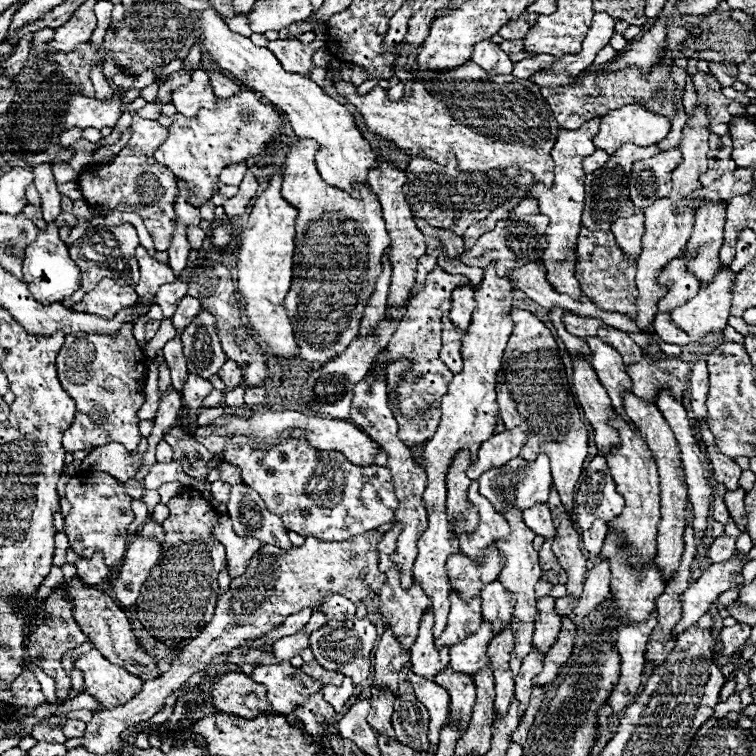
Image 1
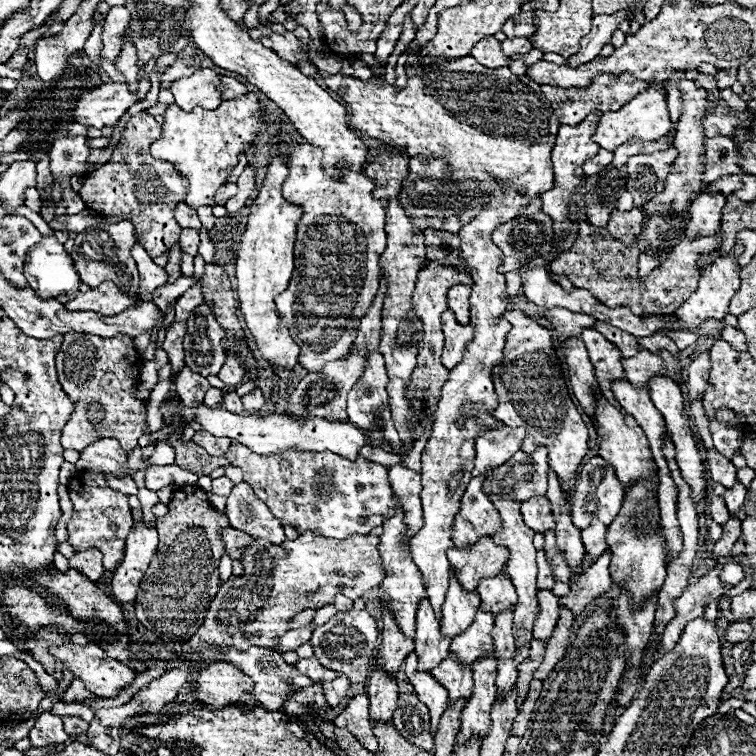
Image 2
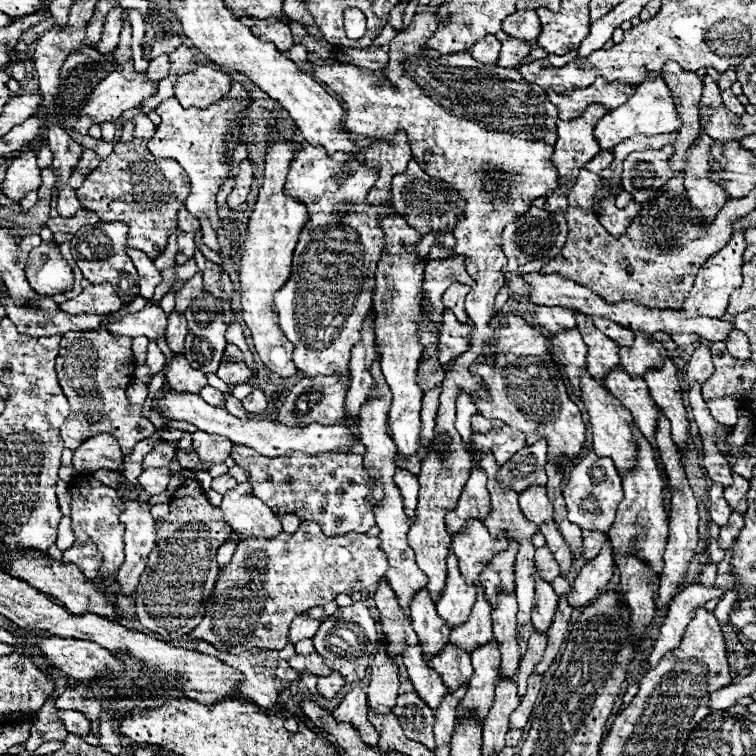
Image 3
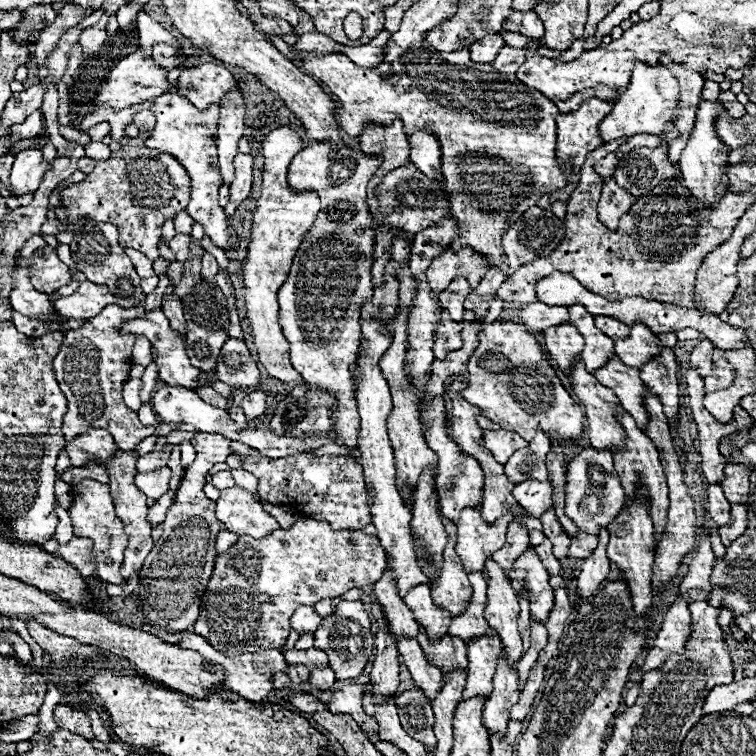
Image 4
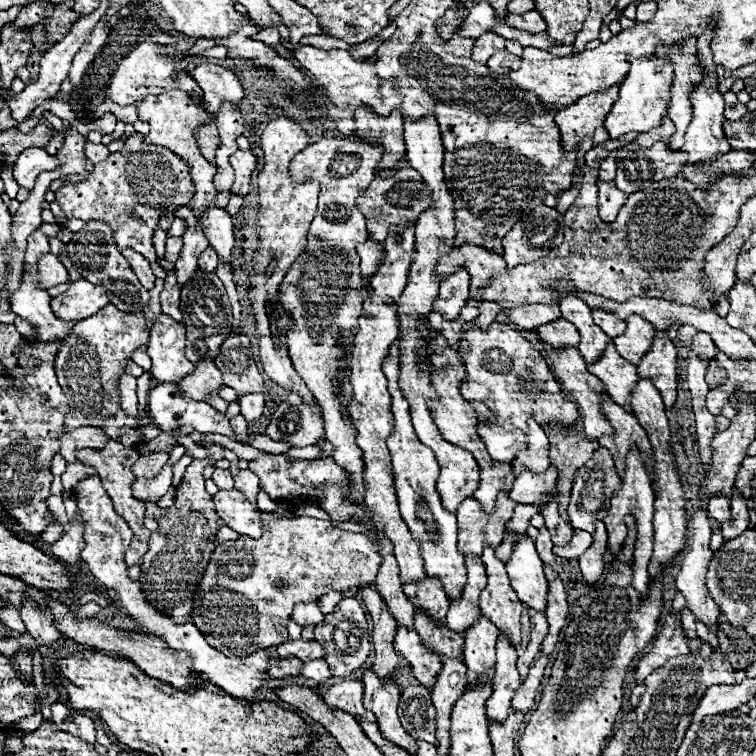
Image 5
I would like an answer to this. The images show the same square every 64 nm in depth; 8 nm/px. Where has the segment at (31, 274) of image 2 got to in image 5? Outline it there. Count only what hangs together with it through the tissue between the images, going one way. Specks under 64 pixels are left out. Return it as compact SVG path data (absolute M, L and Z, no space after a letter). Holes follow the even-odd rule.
M52 252L40 254L40 258L38 258L38 282L40 282L40 288L50 290L50 288L54 288L58 284L64 284L68 280L70 280L70 274L64 268L64 264L58 260L56 254L52 254Z

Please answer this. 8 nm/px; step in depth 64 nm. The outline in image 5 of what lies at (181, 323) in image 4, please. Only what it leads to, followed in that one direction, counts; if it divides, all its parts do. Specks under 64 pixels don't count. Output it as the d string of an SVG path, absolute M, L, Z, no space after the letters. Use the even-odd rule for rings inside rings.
M168 274L164 290L160 294L162 300L162 312L166 316L172 316L172 320L182 322L182 312L180 312L180 290L178 290L178 282L174 274Z

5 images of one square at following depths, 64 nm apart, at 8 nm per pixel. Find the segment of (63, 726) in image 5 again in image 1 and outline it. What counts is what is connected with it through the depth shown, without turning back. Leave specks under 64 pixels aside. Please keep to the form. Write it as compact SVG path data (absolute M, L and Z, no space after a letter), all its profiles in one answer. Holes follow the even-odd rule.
M68 720L68 724L62 728L66 738L80 738L86 730L86 724L82 720Z

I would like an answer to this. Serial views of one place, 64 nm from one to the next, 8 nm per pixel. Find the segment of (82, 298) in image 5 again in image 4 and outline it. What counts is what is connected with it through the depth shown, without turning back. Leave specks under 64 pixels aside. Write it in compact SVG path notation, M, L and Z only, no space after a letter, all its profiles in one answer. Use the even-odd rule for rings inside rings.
M82 282L72 296L62 296L60 300L54 300L52 304L60 316L70 320L70 318L98 316L108 304L118 304L118 298L110 294L106 284Z

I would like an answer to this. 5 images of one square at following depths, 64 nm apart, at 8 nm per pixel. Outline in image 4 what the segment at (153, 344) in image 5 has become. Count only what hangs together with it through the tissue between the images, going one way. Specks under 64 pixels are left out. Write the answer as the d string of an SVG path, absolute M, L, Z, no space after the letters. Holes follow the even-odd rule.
M152 310L152 312L146 312L144 316L140 316L136 320L128 320L124 324L120 324L120 330L128 332L128 334L144 334L152 342L154 350L158 352L156 364L160 368L158 376L160 376L162 382L166 382L168 386L184 386L188 390L196 390L200 386L200 370L192 368L192 364L186 356L184 338L180 338L178 332L170 330L170 322L168 322L168 318L164 316L162 310Z

